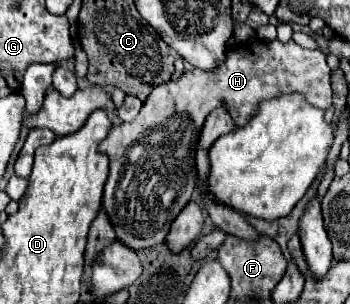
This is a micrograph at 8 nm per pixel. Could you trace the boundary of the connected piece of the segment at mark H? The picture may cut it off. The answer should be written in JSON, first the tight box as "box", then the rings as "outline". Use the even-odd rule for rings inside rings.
{"box":[99,38,331,250],"outline":[[[259,38],[247,40],[237,44],[231,52],[227,52],[227,60],[215,70],[215,72],[203,72],[203,70],[189,70],[177,80],[169,80],[147,96],[141,112],[137,118],[129,124],[117,124],[109,130],[107,138],[99,146],[101,154],[107,154],[109,162],[109,178],[105,182],[105,194],[103,194],[103,208],[109,216],[109,222],[113,224],[113,230],[117,234],[117,240],[121,240],[125,246],[137,250],[151,248],[153,244],[161,244],[177,218],[177,214],[187,206],[187,202],[193,200],[193,194],[197,190],[197,166],[195,166],[195,148],[199,140],[199,130],[203,128],[205,118],[211,110],[221,106],[221,100],[227,104],[231,118],[237,126],[245,126],[255,114],[261,102],[269,98],[277,98],[281,94],[293,94],[299,92],[305,96],[305,100],[321,110],[327,110],[331,106],[331,84],[329,84],[331,70],[327,66],[325,54],[321,50],[307,50],[295,44],[293,40],[283,44],[279,40],[265,42]]]}

